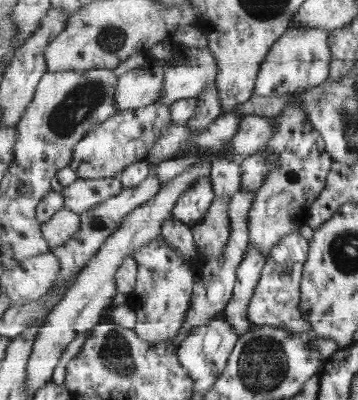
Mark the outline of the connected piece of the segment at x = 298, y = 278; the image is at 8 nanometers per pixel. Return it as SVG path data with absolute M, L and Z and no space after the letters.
M301 232L291 233L275 245L263 269L254 298L248 307L248 317L253 326L270 325L290 329L293 332L314 334L312 324L304 319L304 313L300 310L303 267L308 258L309 240Z

